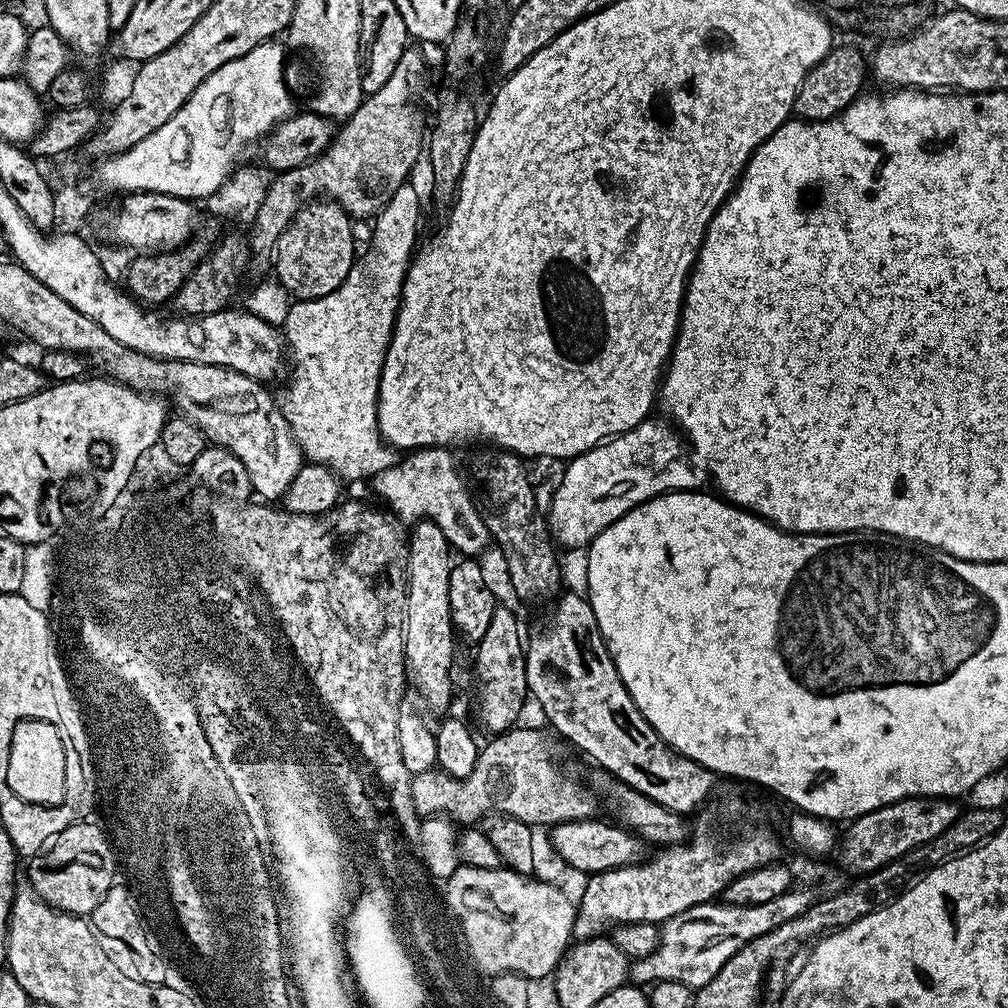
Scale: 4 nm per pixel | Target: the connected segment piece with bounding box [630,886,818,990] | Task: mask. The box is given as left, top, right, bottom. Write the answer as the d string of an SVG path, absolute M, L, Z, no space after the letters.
M795 887L761 905L732 905L709 902L686 909L682 914L664 921L660 943L648 956L641 956L631 965L630 980L637 986L648 986L661 980L682 982L693 990L706 986L754 938L770 934L790 919L798 918L818 899L811 887Z

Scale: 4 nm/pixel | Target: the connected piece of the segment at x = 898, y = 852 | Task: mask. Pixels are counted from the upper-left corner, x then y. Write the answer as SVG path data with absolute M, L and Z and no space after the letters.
M911 796L893 804L883 804L878 810L867 812L865 816L857 816L847 825L848 828L838 840L838 857L840 864L848 872L854 874L869 874L876 872L887 864L905 859L915 848L923 849L931 840L941 836L960 817L962 808L957 801L943 796Z

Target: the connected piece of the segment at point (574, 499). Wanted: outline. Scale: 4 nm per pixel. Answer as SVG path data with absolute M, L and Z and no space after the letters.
M646 418L629 432L621 432L620 435L605 440L595 448L586 450L581 456L571 457L567 461L562 482L557 484L552 492L554 493L552 505L546 508L548 530L552 533L553 541L561 549L580 547L583 549L591 544L598 534L602 534L606 526L618 522L618 518L626 515L631 508L637 508L639 504L653 500L656 496L662 496L666 492L686 492L701 487L701 473L690 459L690 452L683 435L671 423L663 424L660 420L652 419Z

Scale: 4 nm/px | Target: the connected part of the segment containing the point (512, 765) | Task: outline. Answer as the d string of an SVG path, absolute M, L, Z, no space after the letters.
M515 726L504 733L495 735L486 746L480 748L478 762L475 769L467 775L466 779L456 779L439 768L430 771L417 772L411 782L411 797L418 798L415 809L422 818L432 815L446 815L462 826L472 826L479 823L481 818L495 812L497 815L506 815L518 818L533 828L544 824L555 826L566 821L593 819L598 808L597 795L578 781L566 776L553 763L557 760L564 742L551 727L522 728Z

